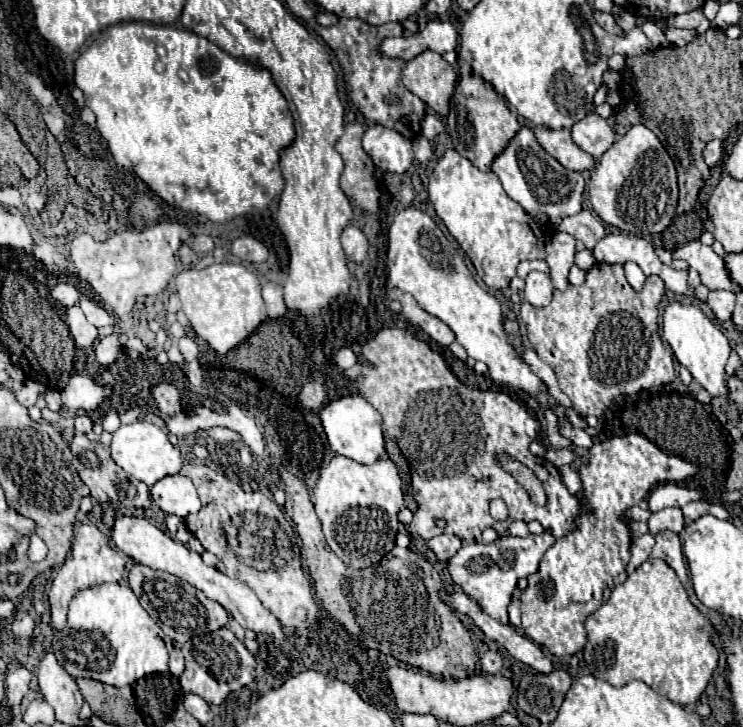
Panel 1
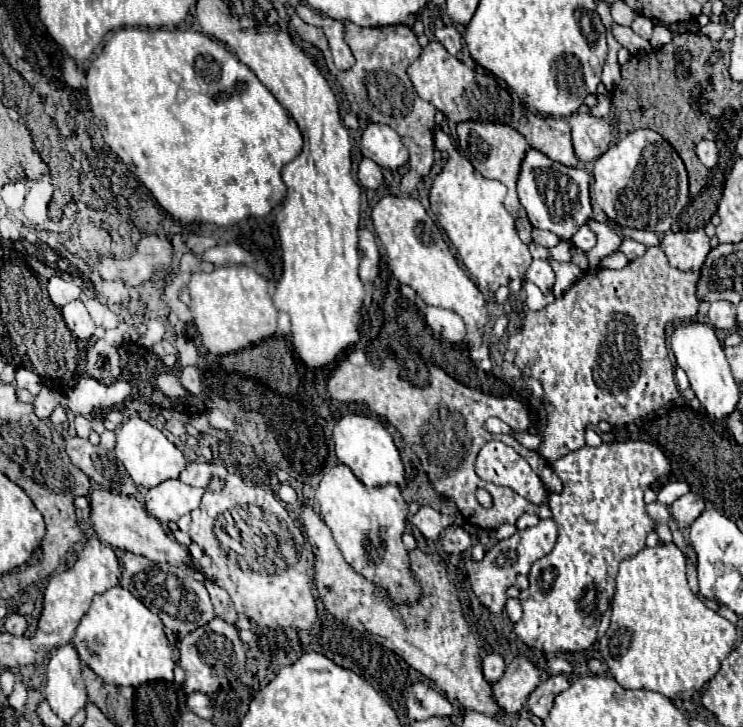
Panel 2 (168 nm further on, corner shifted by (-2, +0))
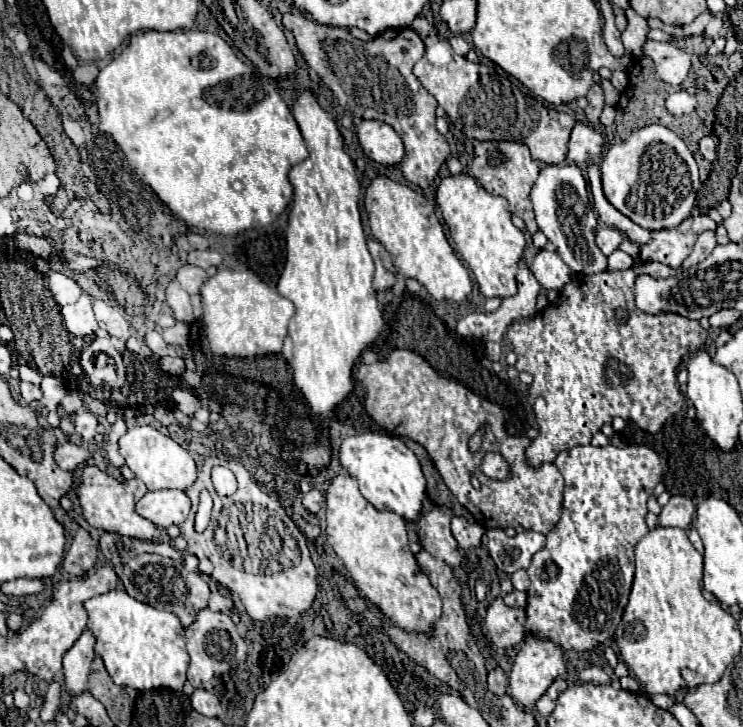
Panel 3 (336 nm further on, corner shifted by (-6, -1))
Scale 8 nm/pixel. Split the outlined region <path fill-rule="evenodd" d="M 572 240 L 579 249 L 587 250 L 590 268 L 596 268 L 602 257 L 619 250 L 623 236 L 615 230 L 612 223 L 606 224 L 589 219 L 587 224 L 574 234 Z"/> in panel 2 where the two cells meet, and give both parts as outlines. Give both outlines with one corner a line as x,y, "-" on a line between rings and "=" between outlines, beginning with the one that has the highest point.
589,219
587,225
592,229
592,231
594,231
594,234
597,237
595,247
591,250
587,250
590,268
596,268
599,266
602,257
606,257
606,255
610,255
610,253
619,250
623,236
615,230
612,223
606,224
595,221
595,219
=
584,224
583,227
580,227
579,231
574,234
572,240
579,249
591,250
596,245
597,237
594,231
592,231
587,224

